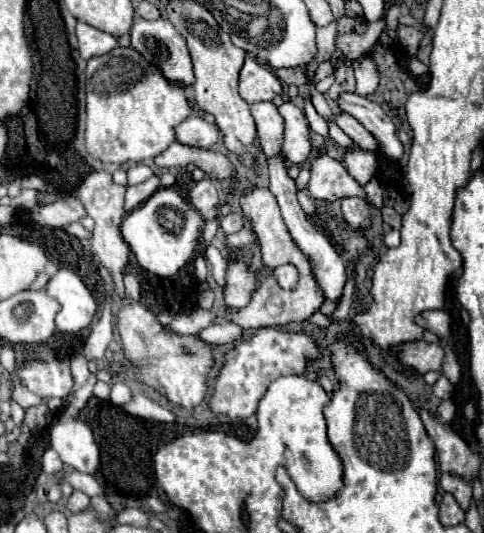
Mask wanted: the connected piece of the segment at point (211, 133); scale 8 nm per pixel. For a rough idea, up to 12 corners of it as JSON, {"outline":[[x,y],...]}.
{"outline":[[192,115],[176,127],[184,145],[210,149],[220,129]]}

